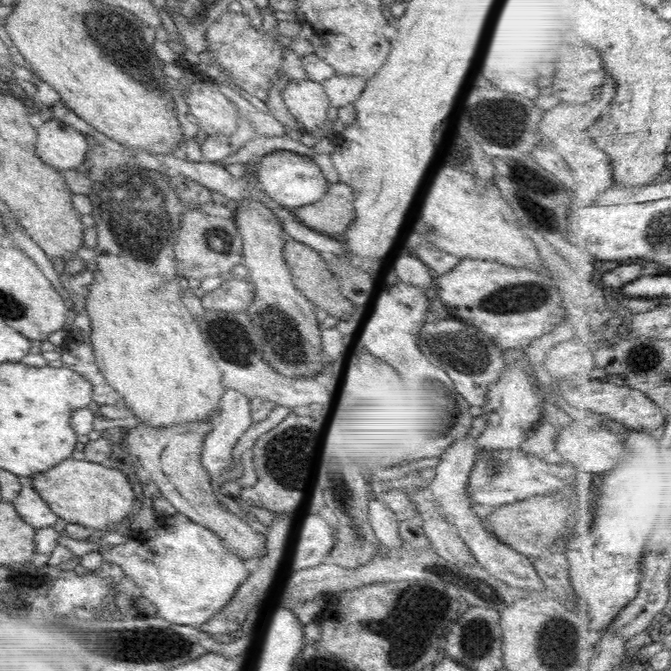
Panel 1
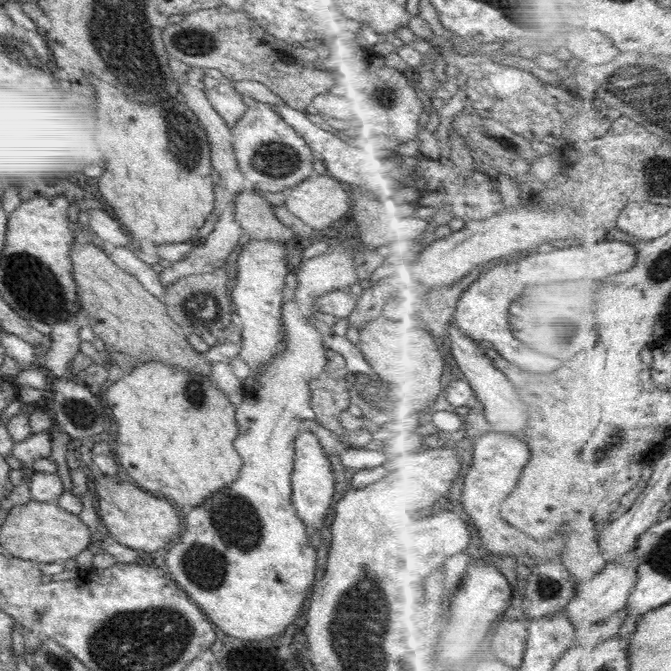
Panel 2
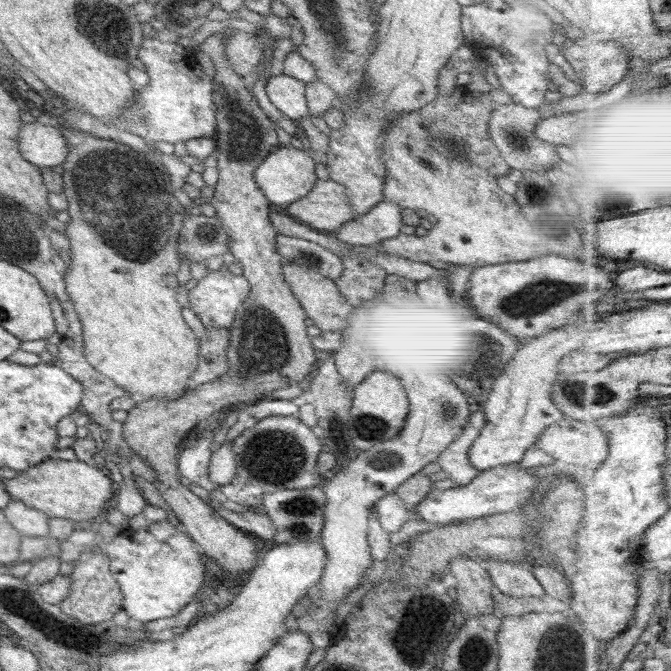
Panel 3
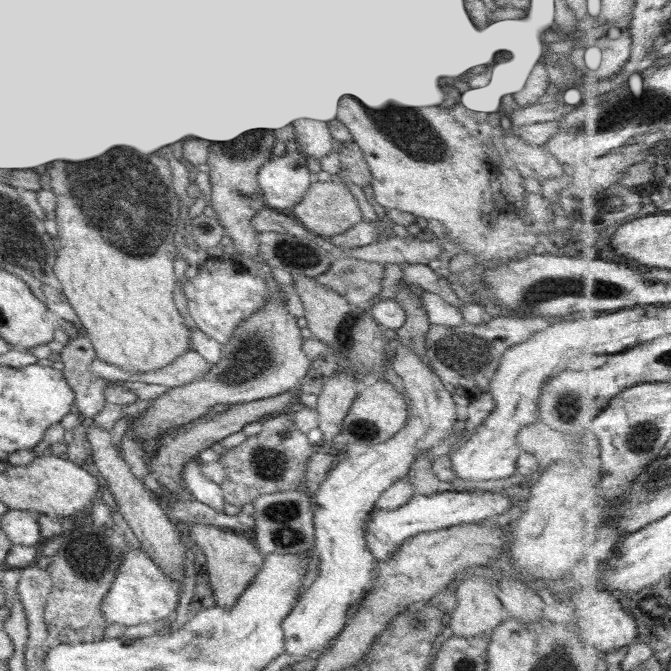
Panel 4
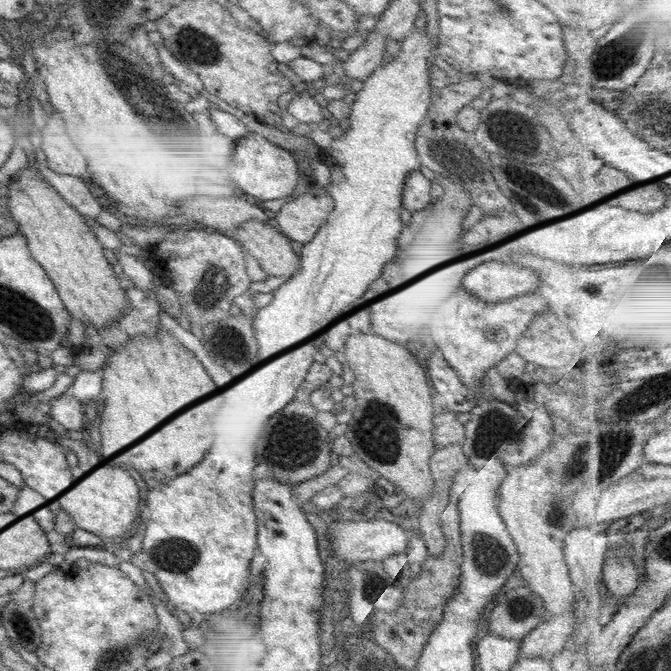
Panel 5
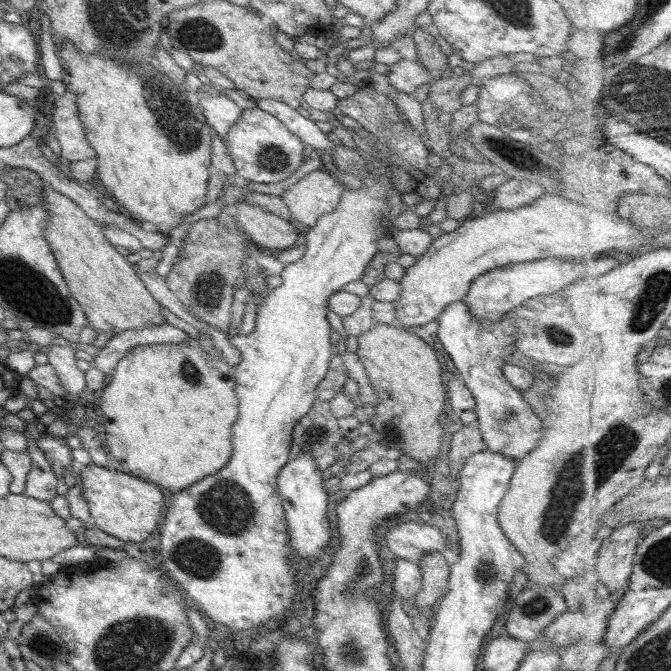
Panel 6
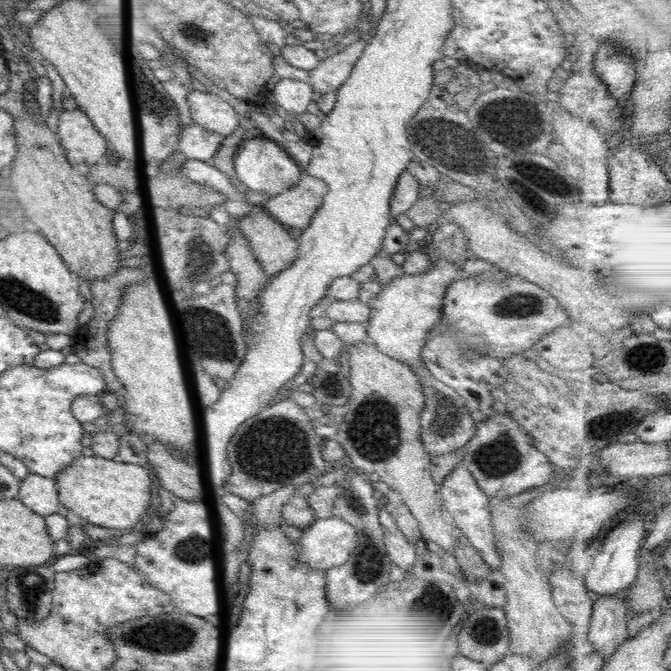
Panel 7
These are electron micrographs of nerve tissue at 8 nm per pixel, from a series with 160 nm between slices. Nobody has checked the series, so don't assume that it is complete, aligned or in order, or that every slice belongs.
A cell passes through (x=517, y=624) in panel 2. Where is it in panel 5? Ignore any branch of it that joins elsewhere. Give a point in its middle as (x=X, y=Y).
(x=495, y=655)

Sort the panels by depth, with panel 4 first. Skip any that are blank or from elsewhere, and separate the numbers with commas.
4, 3, 1, 7, 5, 6, 2

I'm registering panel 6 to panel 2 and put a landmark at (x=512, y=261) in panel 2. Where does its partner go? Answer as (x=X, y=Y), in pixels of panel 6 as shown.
(x=513, y=266)

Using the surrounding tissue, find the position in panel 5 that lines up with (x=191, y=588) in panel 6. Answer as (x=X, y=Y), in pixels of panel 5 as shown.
(x=181, y=591)

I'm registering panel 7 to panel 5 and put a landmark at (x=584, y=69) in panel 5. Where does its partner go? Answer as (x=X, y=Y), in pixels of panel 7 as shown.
(x=586, y=56)

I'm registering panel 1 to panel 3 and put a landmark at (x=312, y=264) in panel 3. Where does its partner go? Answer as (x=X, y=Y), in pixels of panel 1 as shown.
(x=326, y=269)

